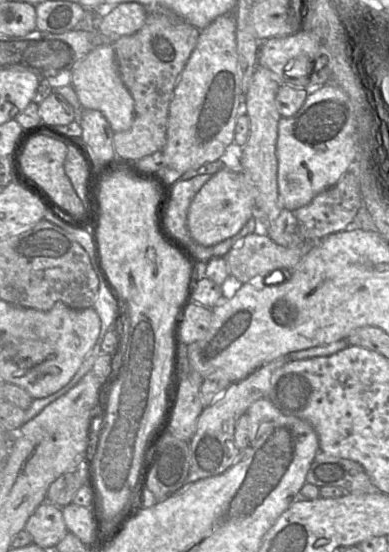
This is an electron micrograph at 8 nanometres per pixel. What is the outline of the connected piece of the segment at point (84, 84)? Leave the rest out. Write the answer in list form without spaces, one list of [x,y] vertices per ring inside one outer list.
[[[102,44],[82,58],[71,70],[71,85],[81,107],[100,111],[115,133],[131,128],[134,119],[134,100],[119,74],[112,44]]]

